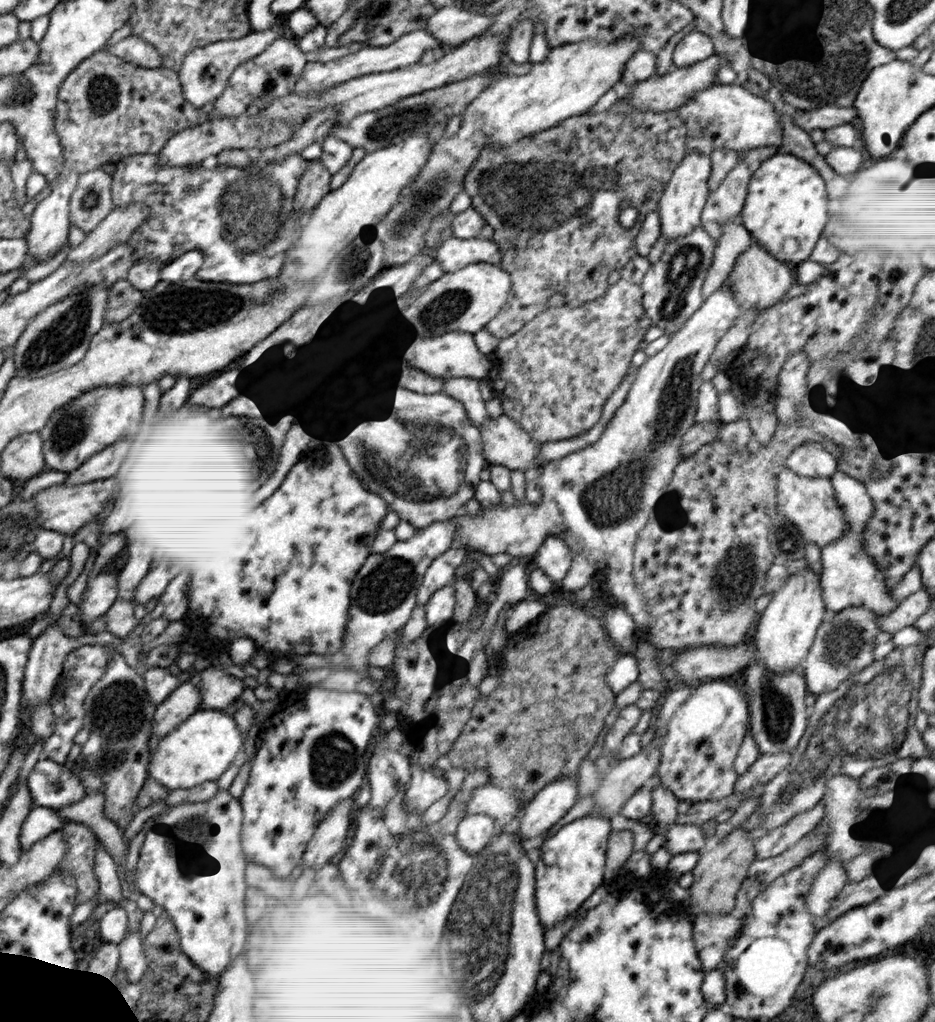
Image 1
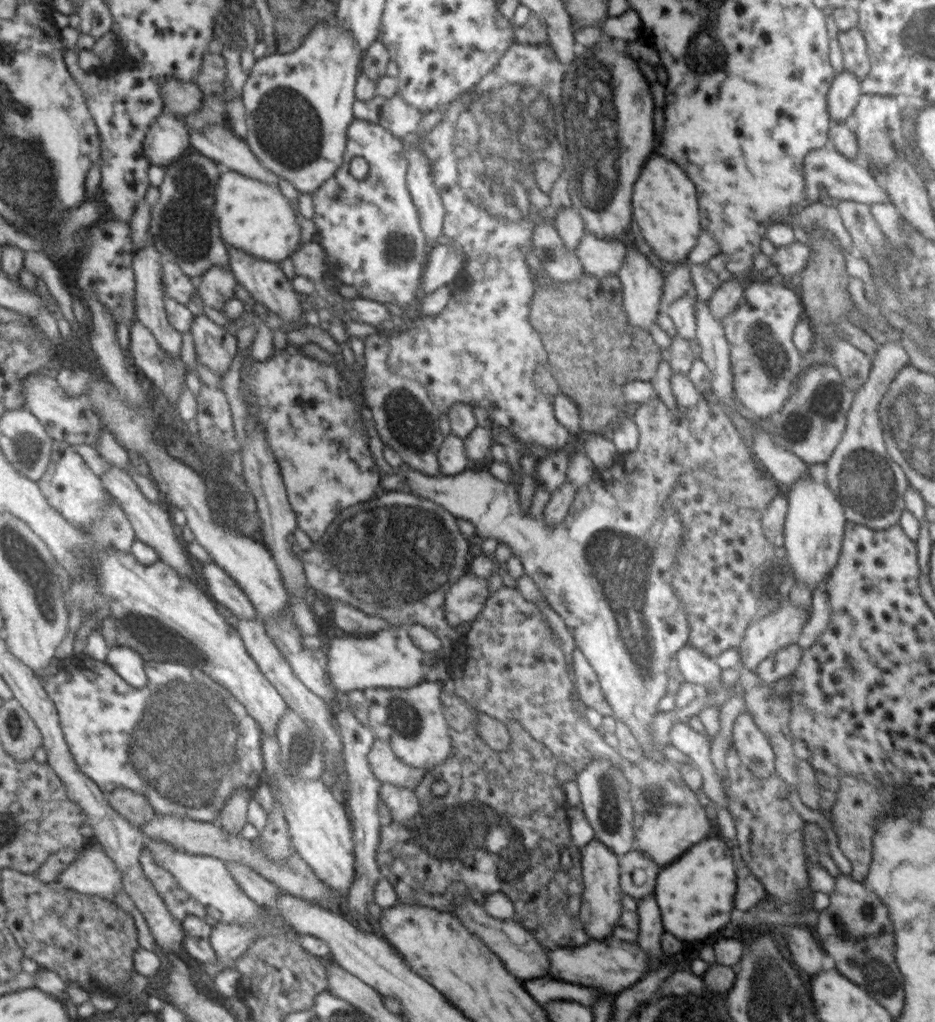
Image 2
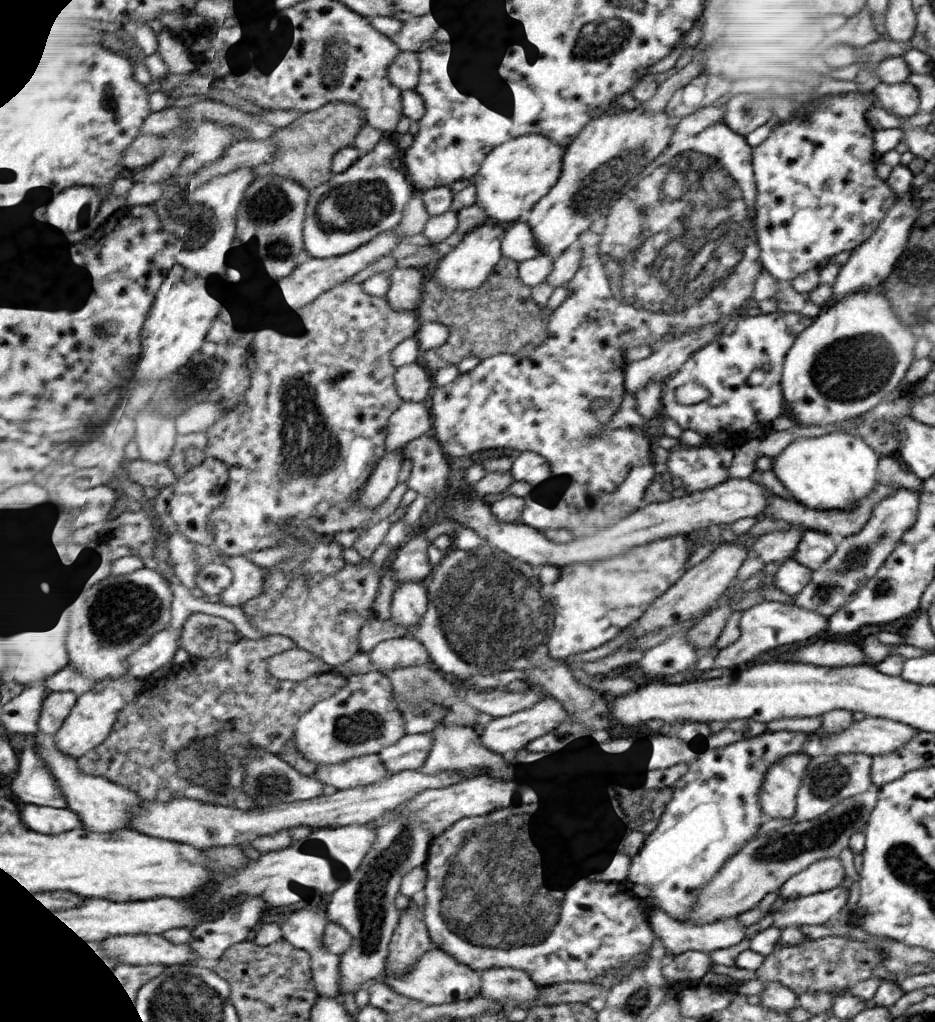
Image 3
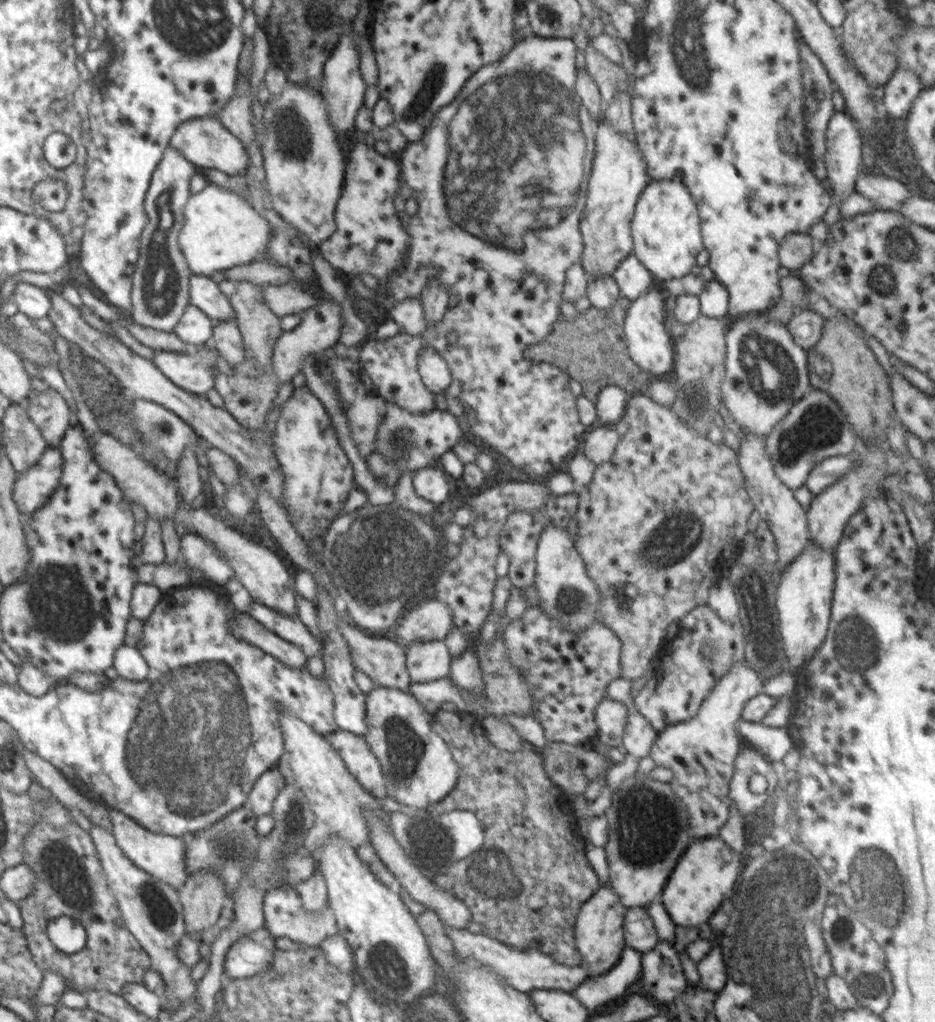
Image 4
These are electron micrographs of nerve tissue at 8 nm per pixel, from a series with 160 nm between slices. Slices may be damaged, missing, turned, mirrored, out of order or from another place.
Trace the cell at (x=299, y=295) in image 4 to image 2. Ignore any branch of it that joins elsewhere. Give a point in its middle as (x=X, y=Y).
(x=184, y=227)

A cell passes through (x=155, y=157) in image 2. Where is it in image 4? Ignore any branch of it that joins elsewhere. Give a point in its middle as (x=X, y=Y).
(x=205, y=142)

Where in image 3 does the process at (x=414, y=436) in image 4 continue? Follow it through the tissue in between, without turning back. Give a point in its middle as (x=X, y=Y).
(x=528, y=467)

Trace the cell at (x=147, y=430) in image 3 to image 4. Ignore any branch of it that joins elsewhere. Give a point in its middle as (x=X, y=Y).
(x=702, y=753)

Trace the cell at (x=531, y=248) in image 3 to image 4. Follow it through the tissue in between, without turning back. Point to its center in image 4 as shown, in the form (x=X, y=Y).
(x=634, y=279)

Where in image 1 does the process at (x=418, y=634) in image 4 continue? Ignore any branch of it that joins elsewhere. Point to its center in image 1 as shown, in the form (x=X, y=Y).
(x=506, y=444)

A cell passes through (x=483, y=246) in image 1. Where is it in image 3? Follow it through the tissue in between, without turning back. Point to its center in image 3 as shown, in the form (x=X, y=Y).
(x=361, y=770)

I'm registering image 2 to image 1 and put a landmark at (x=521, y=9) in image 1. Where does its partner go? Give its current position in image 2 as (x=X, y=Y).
(x=389, y=1010)

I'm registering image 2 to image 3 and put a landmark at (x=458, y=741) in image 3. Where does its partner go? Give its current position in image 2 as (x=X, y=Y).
(x=321, y=673)

